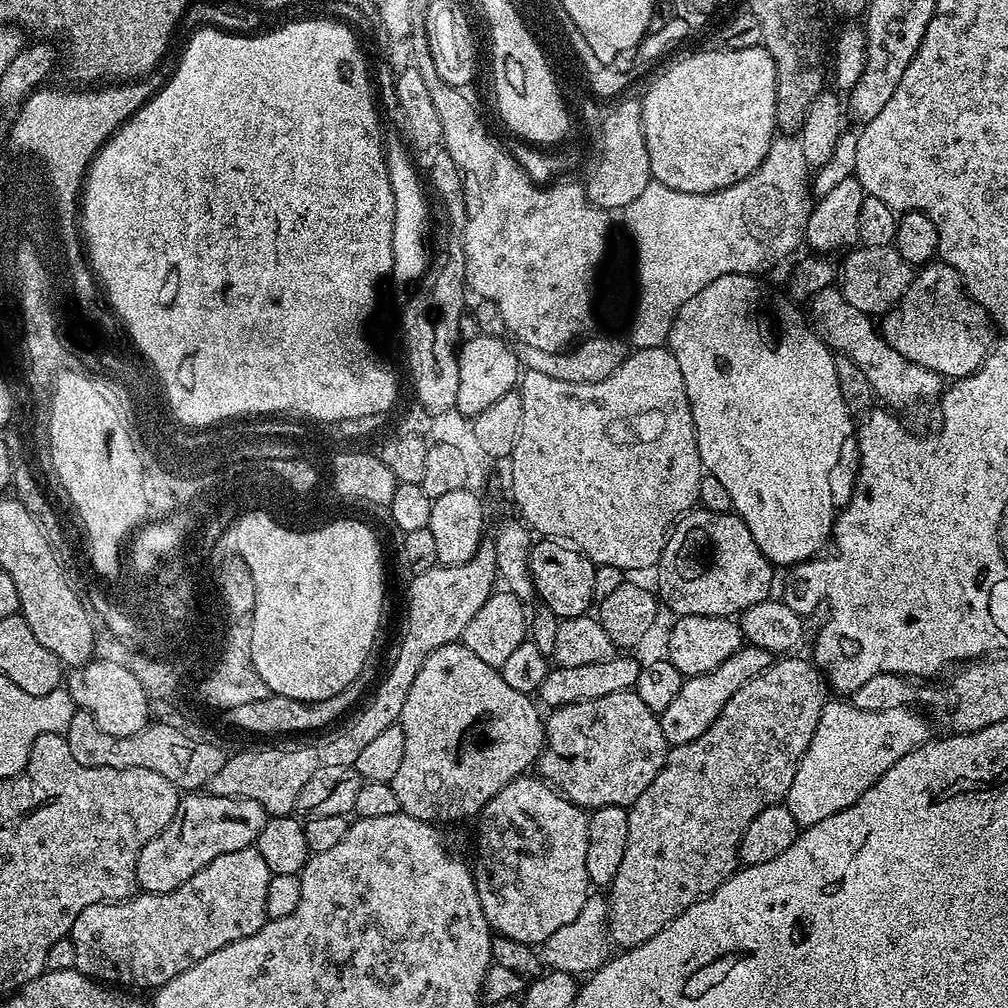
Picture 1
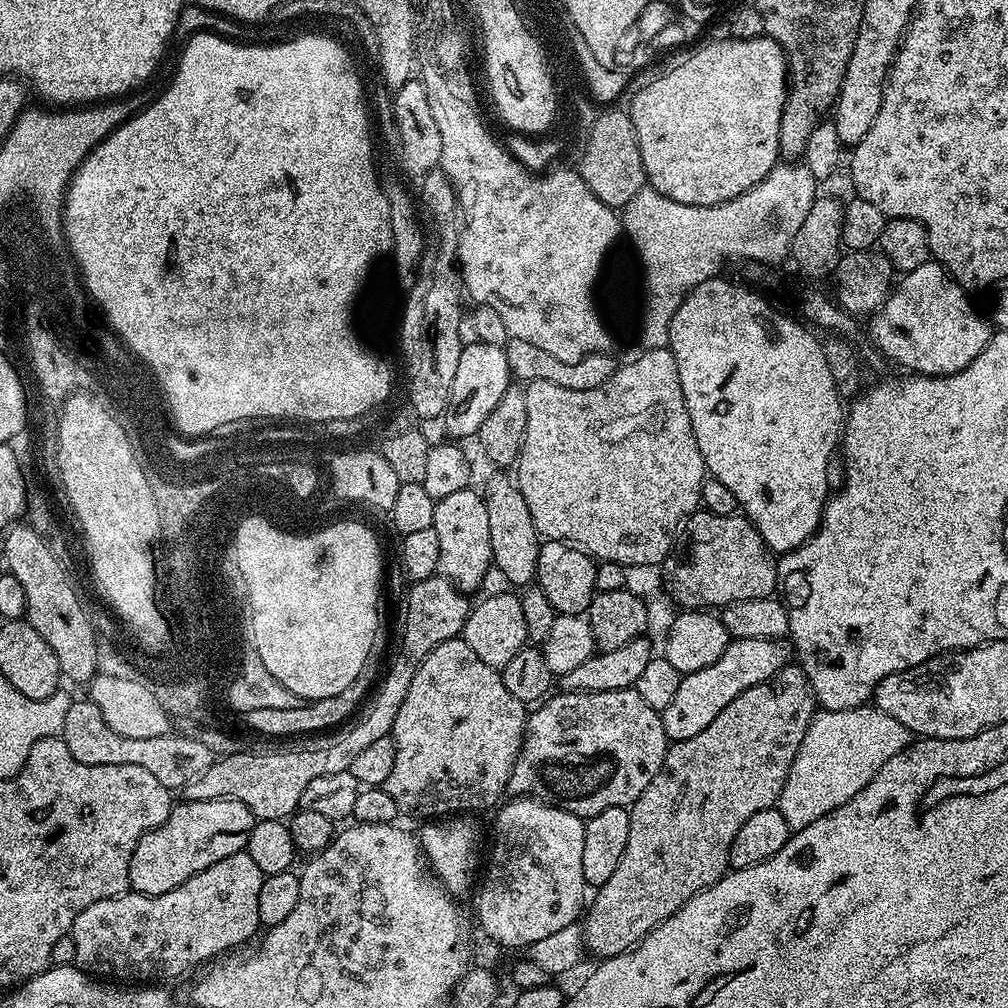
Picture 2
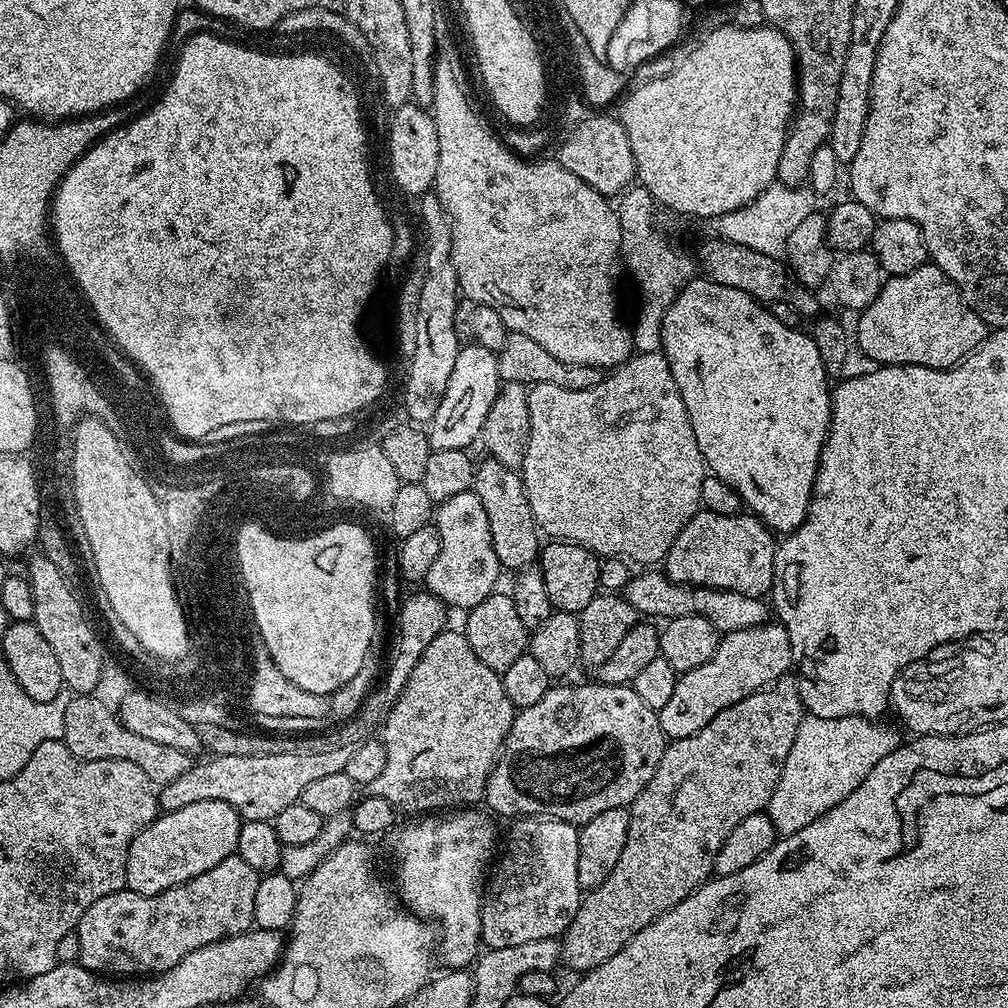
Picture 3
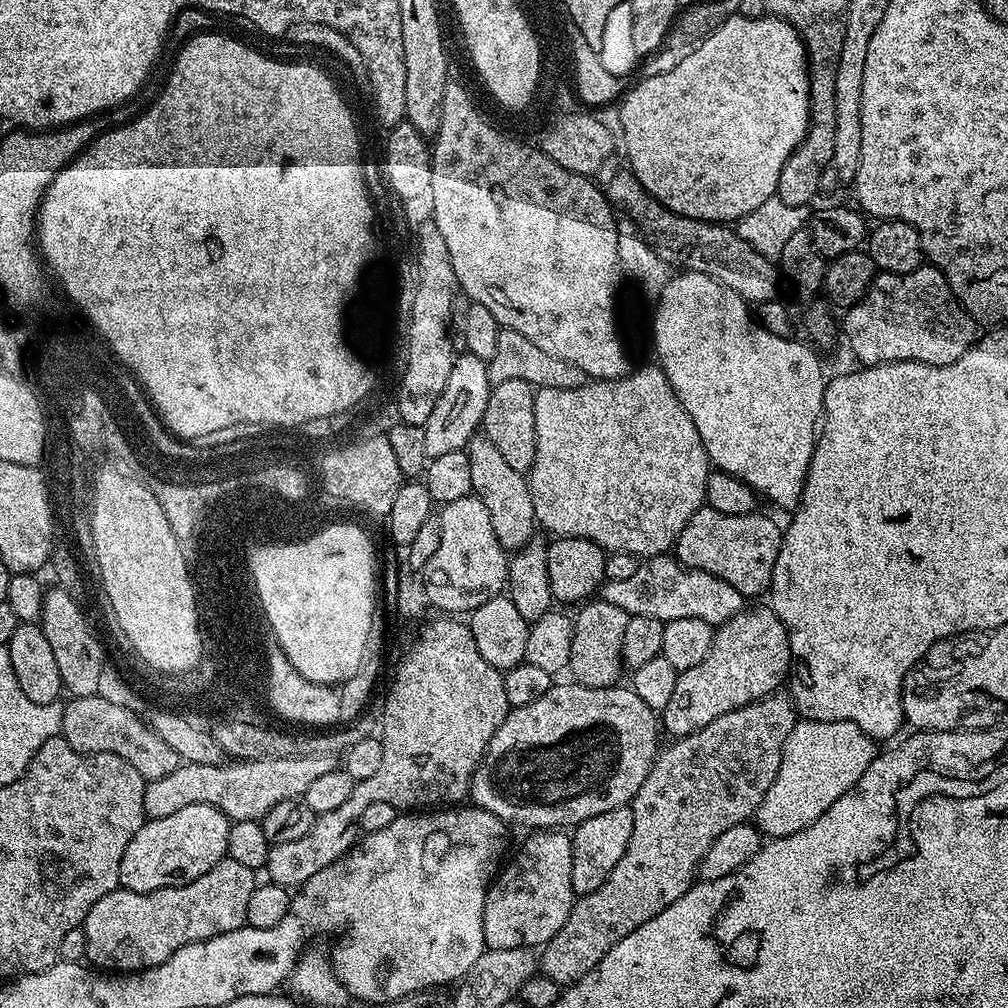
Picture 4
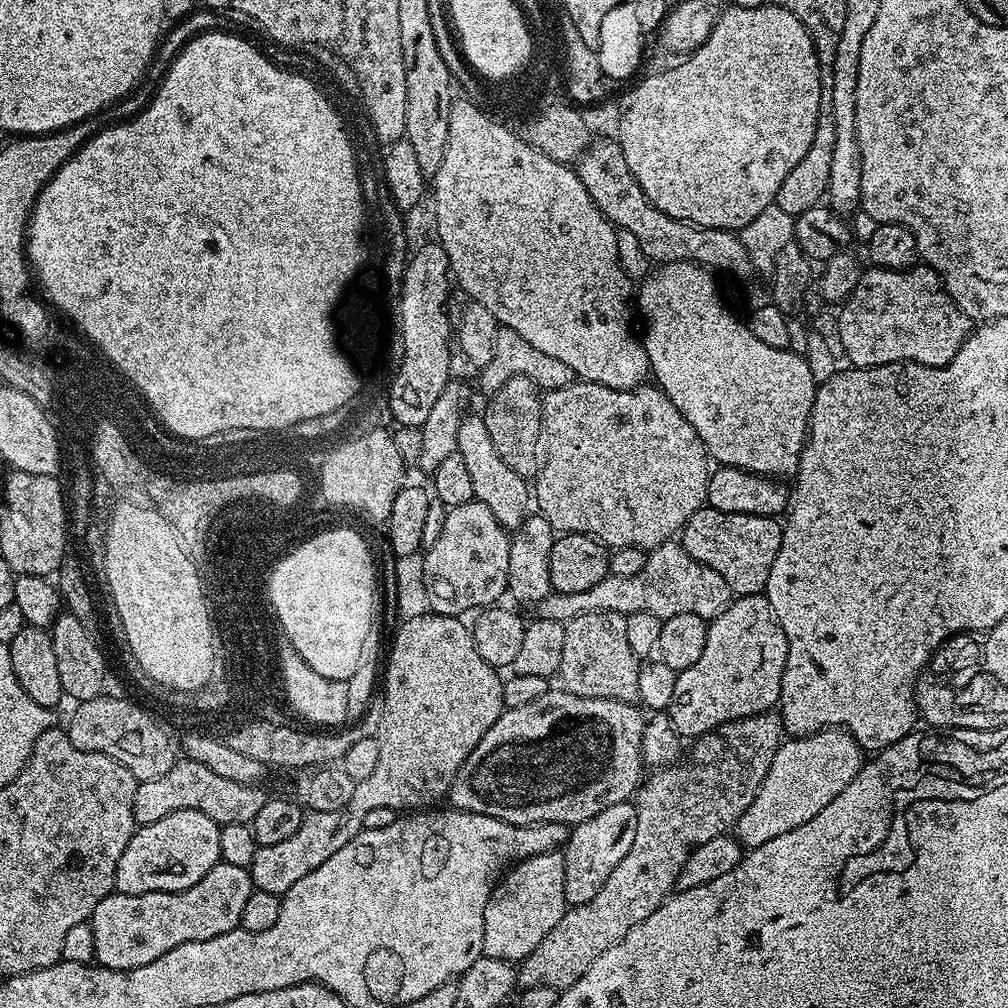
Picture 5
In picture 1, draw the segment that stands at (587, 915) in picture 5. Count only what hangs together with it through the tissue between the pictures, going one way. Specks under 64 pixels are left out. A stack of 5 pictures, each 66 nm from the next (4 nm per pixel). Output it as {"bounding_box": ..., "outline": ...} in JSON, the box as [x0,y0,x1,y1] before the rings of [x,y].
{"bounding_box":[606,654,826,950],"outline":[[[788,654],[783,658],[773,659],[769,668],[762,670],[762,674],[750,678],[750,682],[746,682],[746,686],[742,686],[742,690],[734,693],[734,698],[730,698],[730,702],[726,702],[726,706],[722,706],[722,714],[718,714],[718,718],[714,718],[714,722],[705,732],[698,734],[698,738],[685,744],[669,747],[668,756],[664,759],[662,770],[658,770],[654,782],[650,782],[650,786],[646,786],[646,790],[642,790],[642,794],[638,794],[636,801],[628,808],[626,854],[622,854],[622,866],[618,866],[618,874],[614,874],[612,879],[610,885],[612,893],[607,893],[606,896],[608,926],[613,945],[621,944],[619,947],[624,950],[636,948],[642,942],[654,938],[654,934],[658,934],[658,930],[662,930],[670,922],[674,922],[674,918],[678,918],[678,914],[682,914],[690,906],[694,906],[694,902],[705,900],[711,892],[718,890],[718,886],[722,886],[722,882],[726,882],[736,873],[740,864],[740,843],[742,834],[746,834],[746,826],[750,826],[750,822],[754,822],[754,818],[758,818],[758,814],[762,814],[762,810],[781,803],[787,797],[790,782],[794,782],[794,774],[798,770],[798,762],[802,758],[802,754],[806,754],[806,746],[810,746],[810,738],[814,738],[814,726],[818,726],[822,706],[826,703],[826,695],[824,696],[826,684],[820,675],[820,669],[812,663],[811,659],[804,657],[803,660],[802,657],[796,655],[800,654]]]}

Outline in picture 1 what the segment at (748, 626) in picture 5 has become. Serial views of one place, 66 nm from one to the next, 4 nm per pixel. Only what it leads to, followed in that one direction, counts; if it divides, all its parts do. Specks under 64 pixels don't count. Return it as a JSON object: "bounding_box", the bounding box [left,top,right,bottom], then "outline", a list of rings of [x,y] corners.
{"bounding_box":[659,646,774,746],"outline":[[[742,646],[734,654],[730,654],[730,658],[726,658],[726,662],[722,662],[722,666],[718,666],[706,674],[687,677],[682,690],[678,690],[678,698],[674,698],[674,702],[670,702],[670,706],[666,706],[666,710],[659,713],[662,734],[667,744],[675,746],[698,738],[698,734],[705,732],[714,722],[714,718],[718,718],[718,714],[722,714],[722,706],[726,706],[726,702],[730,702],[730,698],[734,698],[734,693],[742,690],[742,686],[746,686],[746,682],[750,682],[750,678],[762,674],[762,670],[769,668],[773,659],[774,656],[771,652],[761,648]]]}

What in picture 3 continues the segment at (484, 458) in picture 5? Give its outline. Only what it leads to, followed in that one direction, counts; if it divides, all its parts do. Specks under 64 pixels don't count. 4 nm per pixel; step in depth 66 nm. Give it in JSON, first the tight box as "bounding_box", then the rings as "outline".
{"bounding_box":[473,457,540,572],"outline":[[[492,457],[484,460],[477,465],[473,491],[486,509],[486,516],[490,521],[491,542],[494,543],[494,552],[501,567],[516,572],[533,565],[539,557],[540,531],[526,498],[523,477],[515,469],[503,466]]]}

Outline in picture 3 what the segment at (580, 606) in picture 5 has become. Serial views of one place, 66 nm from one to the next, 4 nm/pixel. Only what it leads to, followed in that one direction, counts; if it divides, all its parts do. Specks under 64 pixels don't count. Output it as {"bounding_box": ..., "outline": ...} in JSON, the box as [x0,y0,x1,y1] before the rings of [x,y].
{"bounding_box":[622,570,769,634],"outline":[[[660,570],[641,572],[644,572],[641,576],[640,573],[633,575],[631,582],[625,586],[622,593],[624,599],[630,602],[630,606],[634,606],[634,610],[641,617],[704,616],[706,622],[710,622],[710,626],[714,626],[722,634],[769,623],[769,605],[759,596],[747,596],[730,590],[705,588],[694,584],[678,584],[674,580],[669,580],[667,575]]]}

